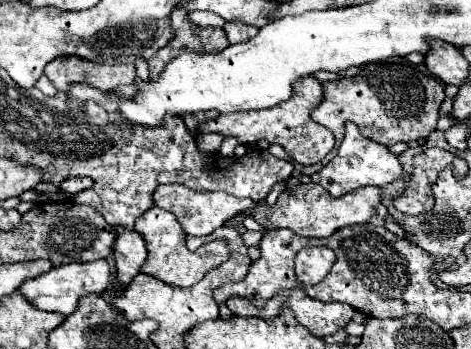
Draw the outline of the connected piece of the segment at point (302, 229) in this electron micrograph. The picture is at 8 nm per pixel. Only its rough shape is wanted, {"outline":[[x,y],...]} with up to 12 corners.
{"outline":[[307,182],[257,204],[265,228],[305,238],[367,224],[381,192],[365,186],[331,198]]}

